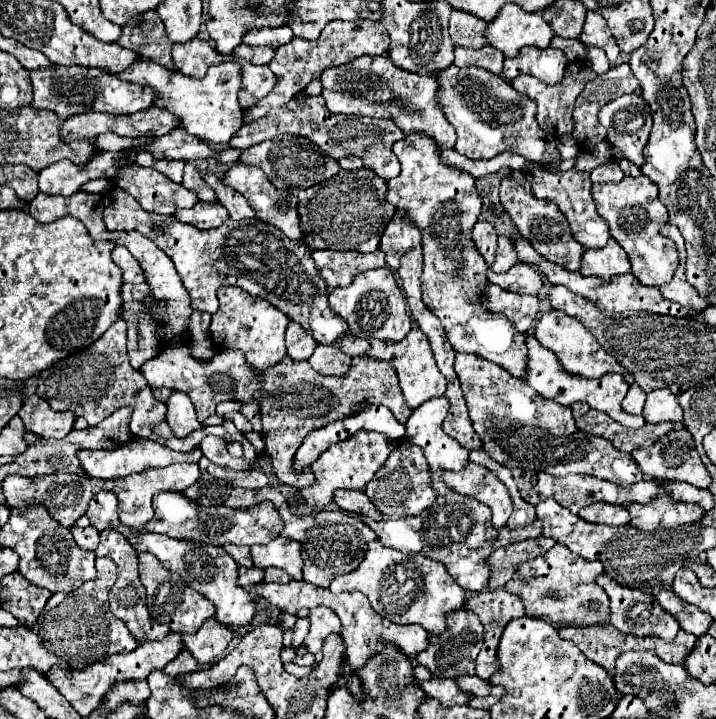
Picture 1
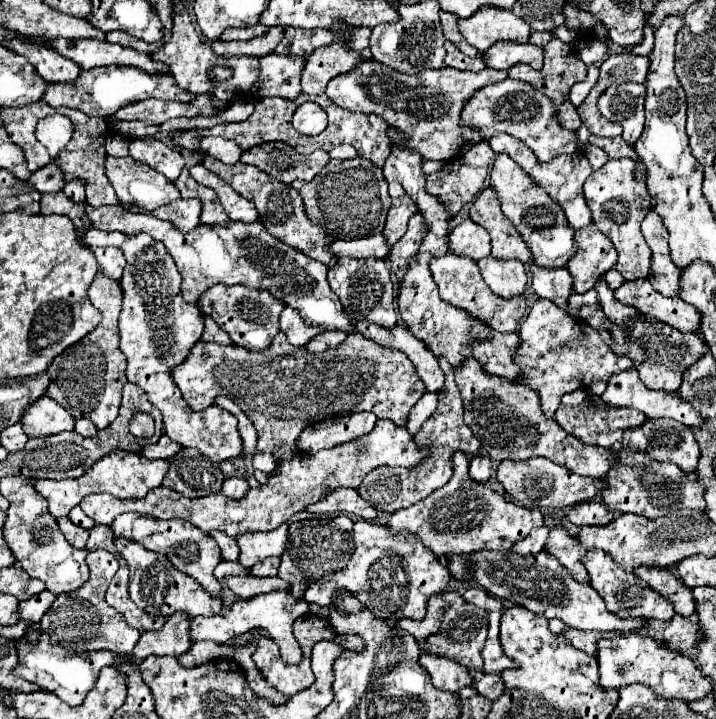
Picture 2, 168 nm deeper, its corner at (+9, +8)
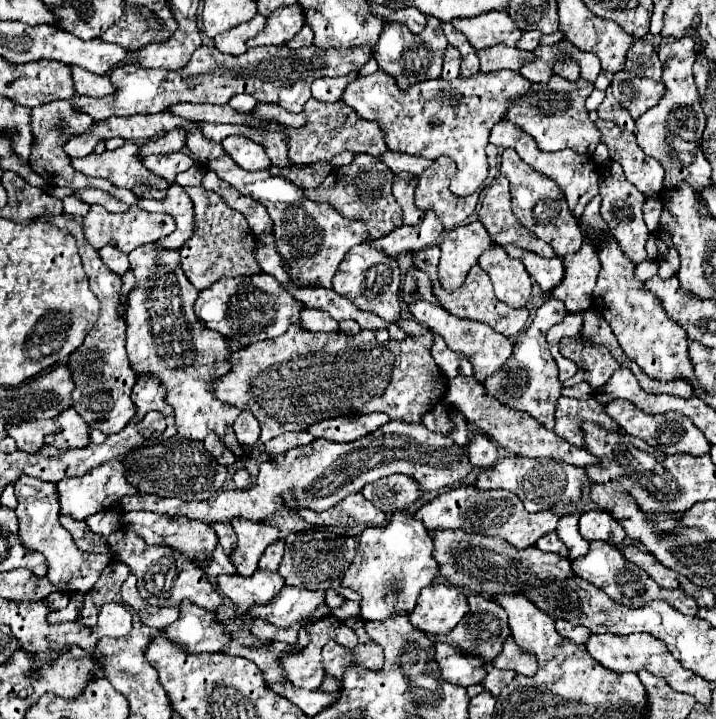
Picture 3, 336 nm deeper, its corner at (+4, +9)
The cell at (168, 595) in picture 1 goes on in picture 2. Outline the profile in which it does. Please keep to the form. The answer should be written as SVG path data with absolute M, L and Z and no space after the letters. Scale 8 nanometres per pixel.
M118 537L114 539L114 545L118 549L118 553L128 561L130 567L130 599L144 609L150 615L172 615L178 611L186 611L190 615L190 619L202 615L202 617L212 617L218 615L222 611L222 597L214 597L210 593L206 593L200 583L196 583L190 575L178 571L170 559L162 553L152 553L148 549L144 549L140 543L134 543L130 539Z

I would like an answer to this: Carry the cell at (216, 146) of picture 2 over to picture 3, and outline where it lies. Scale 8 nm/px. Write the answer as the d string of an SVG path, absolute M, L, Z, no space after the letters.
M229 136L221 142L221 146L243 170L263 170L271 166L271 160L267 158L263 146L251 142L245 136Z

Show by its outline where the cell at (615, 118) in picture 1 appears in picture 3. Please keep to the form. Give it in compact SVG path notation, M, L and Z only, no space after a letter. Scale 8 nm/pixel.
M623 70L615 74L611 88L613 88L613 96L617 98L617 102L631 114L631 118L635 118L635 122L641 118L643 112L647 112L659 102L665 90L663 82L653 82L647 78L631 76Z

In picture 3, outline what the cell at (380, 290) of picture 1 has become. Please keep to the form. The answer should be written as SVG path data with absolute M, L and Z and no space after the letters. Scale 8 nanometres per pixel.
M353 246L339 264L339 270L333 278L333 290L345 298L349 298L359 310L373 312L387 322L399 320L399 286L401 286L401 272L395 258L373 250L371 246Z

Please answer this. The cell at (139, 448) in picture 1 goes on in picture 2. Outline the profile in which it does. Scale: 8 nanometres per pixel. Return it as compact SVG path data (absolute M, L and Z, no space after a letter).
M162 435L156 445L146 445L142 455L148 459L170 459L180 451L180 445L174 443L170 437Z

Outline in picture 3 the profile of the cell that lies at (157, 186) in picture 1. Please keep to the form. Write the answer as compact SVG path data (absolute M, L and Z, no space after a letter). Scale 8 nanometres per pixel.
M125 142L125 146L117 150L105 150L103 154L89 154L83 158L75 158L73 168L95 178L105 178L117 188L135 190L143 184L155 186L157 190L167 190L167 182L163 178L155 178L151 170L141 164L139 146L133 142Z

